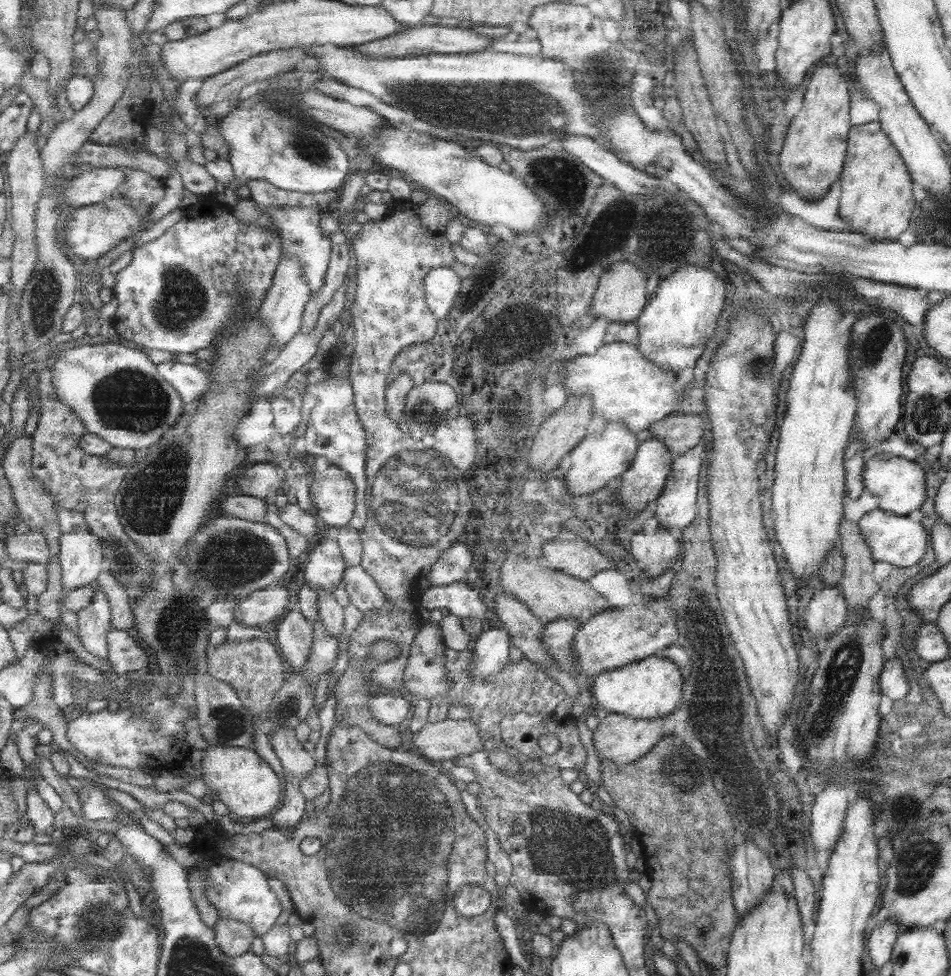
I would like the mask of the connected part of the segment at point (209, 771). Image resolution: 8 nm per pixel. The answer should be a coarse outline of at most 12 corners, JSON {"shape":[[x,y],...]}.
{"shape":[[210,747],[203,781],[233,817],[270,817],[284,780],[248,747]]}

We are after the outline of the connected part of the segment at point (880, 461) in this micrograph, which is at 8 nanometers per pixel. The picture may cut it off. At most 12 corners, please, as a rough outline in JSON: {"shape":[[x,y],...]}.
{"shape":[[868,455],[862,482],[878,509],[896,516],[926,500],[923,468]]}

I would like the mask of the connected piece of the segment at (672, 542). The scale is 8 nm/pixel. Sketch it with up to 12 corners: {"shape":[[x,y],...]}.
{"shape":[[668,528],[632,532],[630,552],[642,579],[656,578],[680,554]]}

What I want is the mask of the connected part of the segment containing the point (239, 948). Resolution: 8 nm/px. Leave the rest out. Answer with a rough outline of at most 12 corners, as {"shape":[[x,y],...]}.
{"shape":[[241,920],[215,925],[220,948],[232,957],[252,950],[257,934]]}

